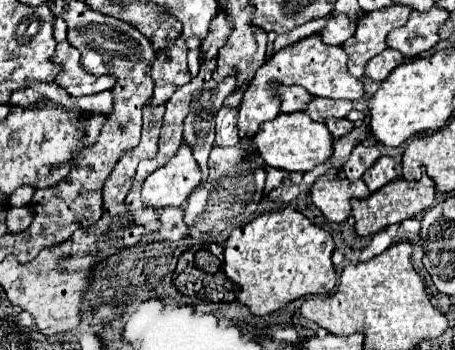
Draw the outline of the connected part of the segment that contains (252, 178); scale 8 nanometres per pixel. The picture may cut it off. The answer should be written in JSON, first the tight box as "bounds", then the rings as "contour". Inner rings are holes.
{"bounds":[185,143,265,235],"contour":[[[239,143],[235,147],[213,147],[209,157],[209,179],[199,185],[199,189],[187,199],[185,223],[199,233],[219,235],[227,229],[243,225],[255,213],[265,185],[265,169],[259,167],[257,157],[243,157],[247,145]]]}

